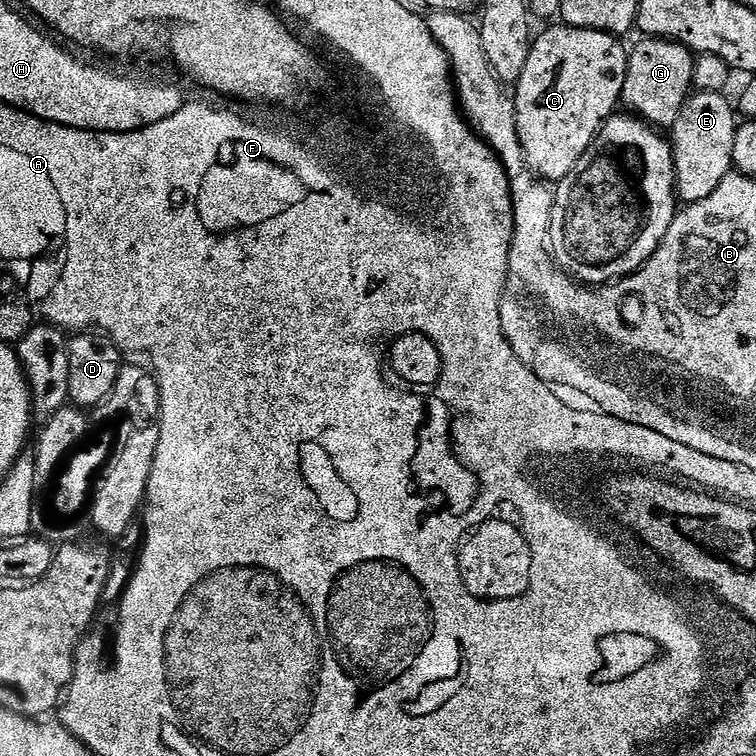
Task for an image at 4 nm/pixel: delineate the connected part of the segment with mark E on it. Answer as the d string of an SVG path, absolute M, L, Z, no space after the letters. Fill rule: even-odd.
M699 91L689 97L679 112L679 120L672 127L673 156L676 164L677 193L683 203L696 203L709 197L721 182L733 171L733 148L738 119L731 102L722 92Z

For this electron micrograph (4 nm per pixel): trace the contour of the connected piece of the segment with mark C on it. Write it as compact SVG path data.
M559 27L535 37L525 69L514 84L517 128L520 131L525 161L540 174L538 176L541 179L548 182L560 180L567 175L569 177L573 173L578 161L595 145L596 135L604 121L617 111L616 103L621 103L624 94L630 55L629 49L624 49L620 45L623 43L608 32Z

